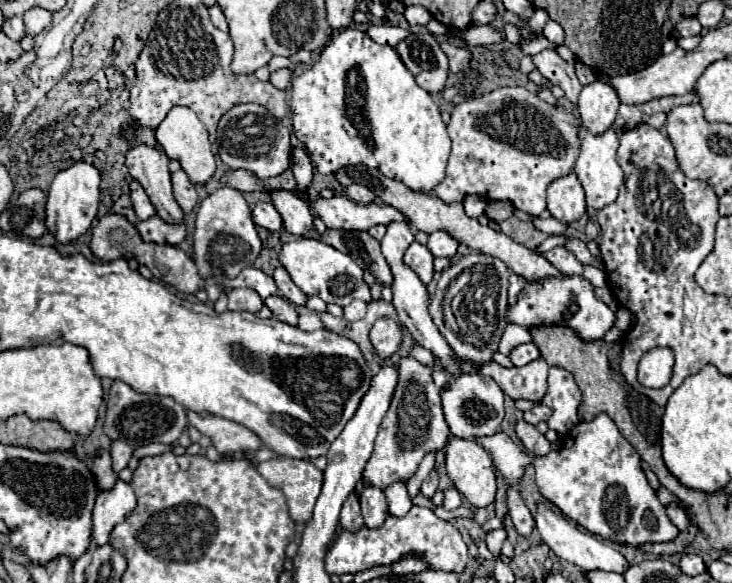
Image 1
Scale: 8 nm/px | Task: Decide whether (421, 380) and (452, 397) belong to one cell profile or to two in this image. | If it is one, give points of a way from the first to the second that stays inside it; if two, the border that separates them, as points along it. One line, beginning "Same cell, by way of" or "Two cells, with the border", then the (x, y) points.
Two cells, with the border (442, 391), (441, 400), (443, 403), (445, 420), (447, 421), (447, 424), (450, 428), (450, 434)

